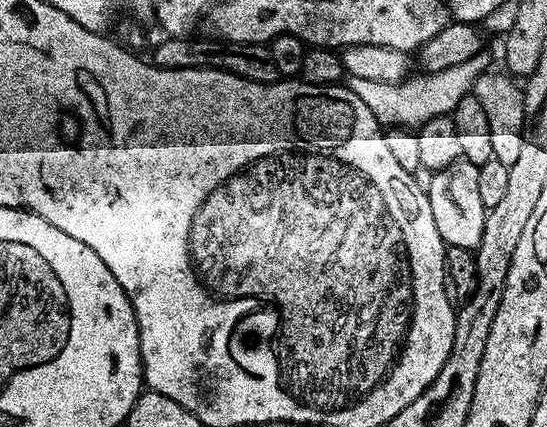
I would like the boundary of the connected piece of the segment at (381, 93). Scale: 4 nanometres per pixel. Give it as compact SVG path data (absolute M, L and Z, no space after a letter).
M485 50L474 54L474 58L469 58L458 66L450 66L450 70L422 74L418 80L405 78L399 84L391 84L348 76L346 86L351 92L358 94L358 98L362 98L366 106L370 106L370 114L374 114L380 125L418 130L423 124L430 122L430 118L449 115L458 106L458 102L462 102L462 98L475 89L477 78L493 67L490 52Z

